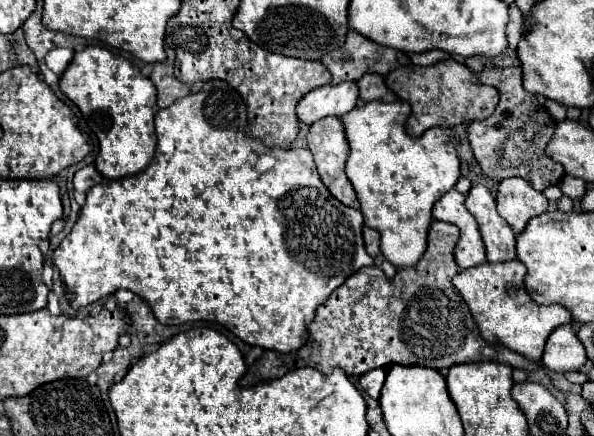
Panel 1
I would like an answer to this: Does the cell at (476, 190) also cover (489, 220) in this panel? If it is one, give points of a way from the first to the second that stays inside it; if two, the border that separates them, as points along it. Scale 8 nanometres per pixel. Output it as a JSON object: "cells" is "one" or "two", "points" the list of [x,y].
{"cells":"one","points":[[481,210]]}

